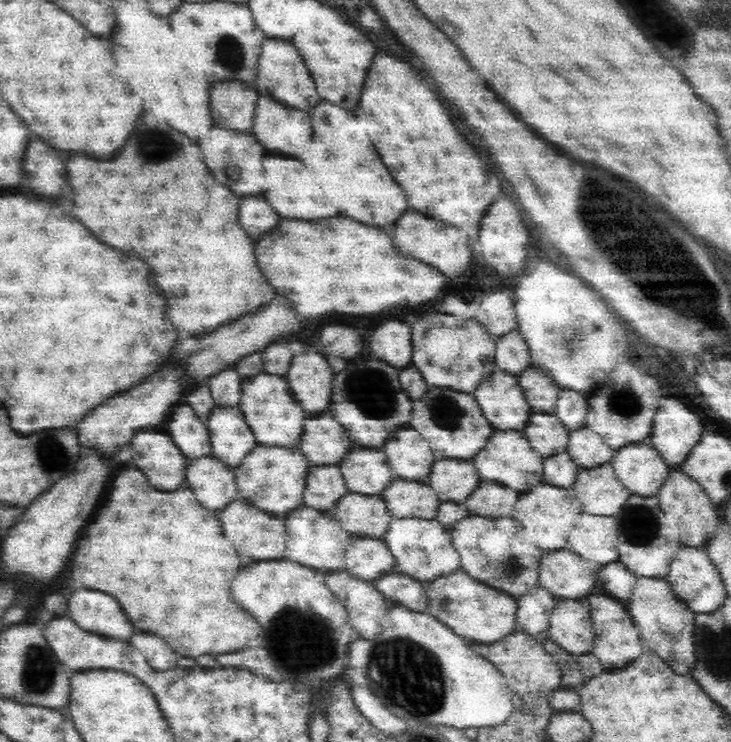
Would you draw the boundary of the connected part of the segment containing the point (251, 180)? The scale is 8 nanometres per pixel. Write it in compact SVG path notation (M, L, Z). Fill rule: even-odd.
M216 126L208 132L208 142L200 142L200 144L204 150L206 164L212 168L218 180L226 182L232 190L240 194L260 194L264 190L262 188L262 178L264 178L264 168L262 168L264 156L262 154L268 152L270 156L273 151L268 150L252 130L230 130L230 128Z

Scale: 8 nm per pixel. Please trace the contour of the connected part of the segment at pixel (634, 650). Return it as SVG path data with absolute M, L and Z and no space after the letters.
M589 594L586 597L585 605L588 606L593 629L595 632L595 642L593 653L602 666L608 671L625 669L635 658L643 653L640 646L638 631L634 626L632 617L626 612L622 601L614 600L613 596L606 597Z

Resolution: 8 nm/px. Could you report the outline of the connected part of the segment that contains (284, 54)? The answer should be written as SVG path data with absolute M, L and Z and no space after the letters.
M266 37L261 49L256 80L260 95L279 101L286 106L304 110L310 110L316 104L320 104L320 100L323 98L320 97L317 86L314 84L313 74L291 39Z

